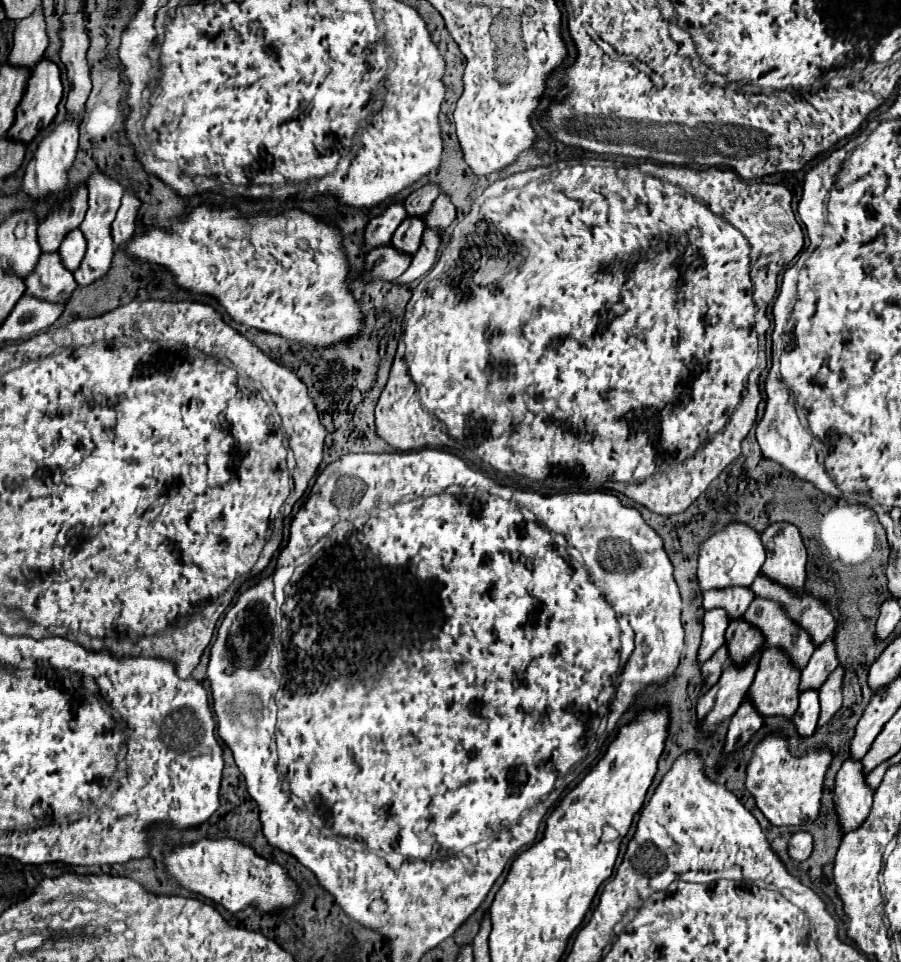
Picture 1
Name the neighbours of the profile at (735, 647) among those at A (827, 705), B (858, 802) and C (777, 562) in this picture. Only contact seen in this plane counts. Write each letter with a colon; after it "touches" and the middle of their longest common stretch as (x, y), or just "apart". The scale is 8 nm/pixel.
A: apart
B: apart
C: apart

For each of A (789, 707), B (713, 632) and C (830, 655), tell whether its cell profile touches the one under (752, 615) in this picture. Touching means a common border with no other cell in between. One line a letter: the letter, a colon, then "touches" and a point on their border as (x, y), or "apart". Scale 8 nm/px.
A: touches (786, 654)
B: apart
C: touches (809, 658)

